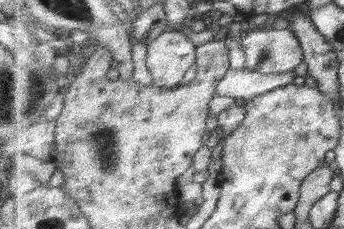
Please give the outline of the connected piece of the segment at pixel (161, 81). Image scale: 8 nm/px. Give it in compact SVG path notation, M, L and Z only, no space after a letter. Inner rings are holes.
M165 31L155 42L148 44L147 66L154 77L154 85L163 88L179 88L191 66L198 62L198 44L182 31Z

